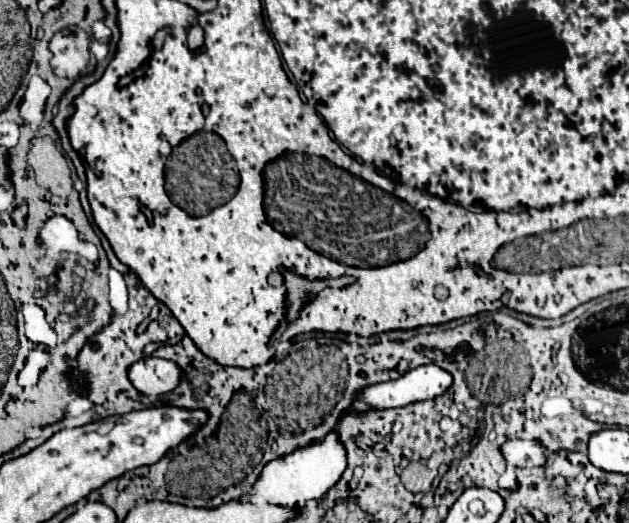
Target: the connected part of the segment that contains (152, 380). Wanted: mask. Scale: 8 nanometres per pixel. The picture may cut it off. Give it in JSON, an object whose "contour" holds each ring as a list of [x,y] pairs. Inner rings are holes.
{"contour":[[[143,357],[129,369],[129,379],[143,395],[163,395],[175,389],[179,383],[179,367],[173,361]]]}

